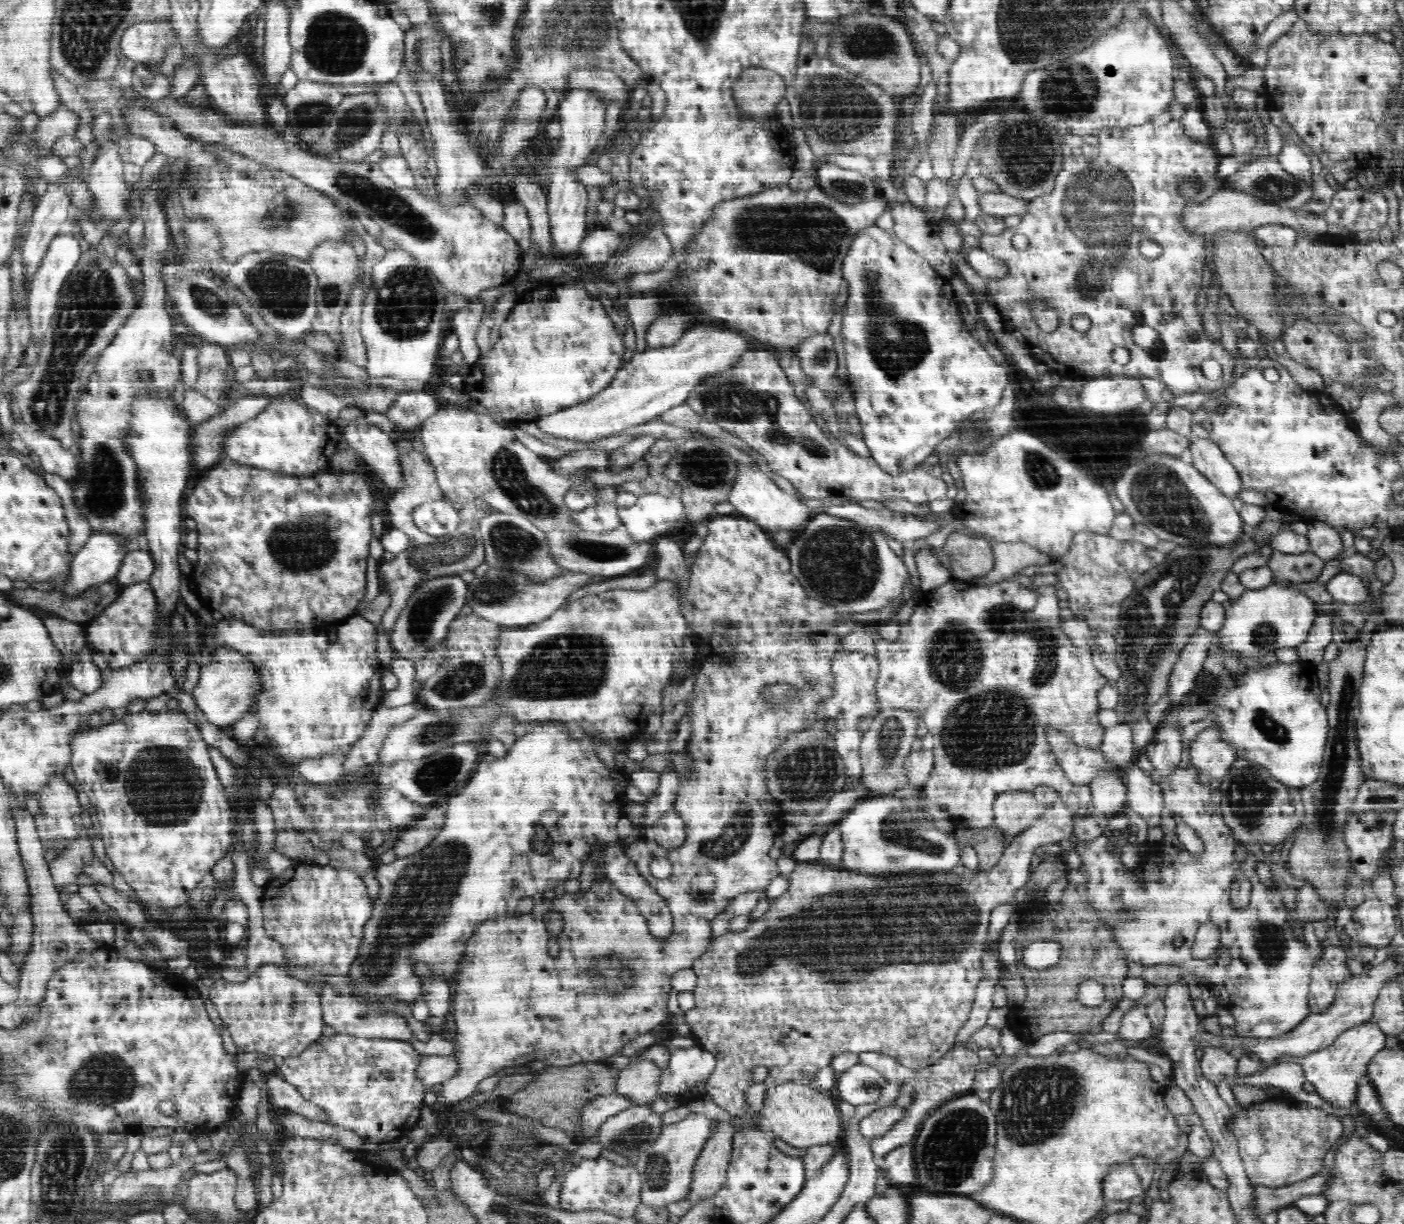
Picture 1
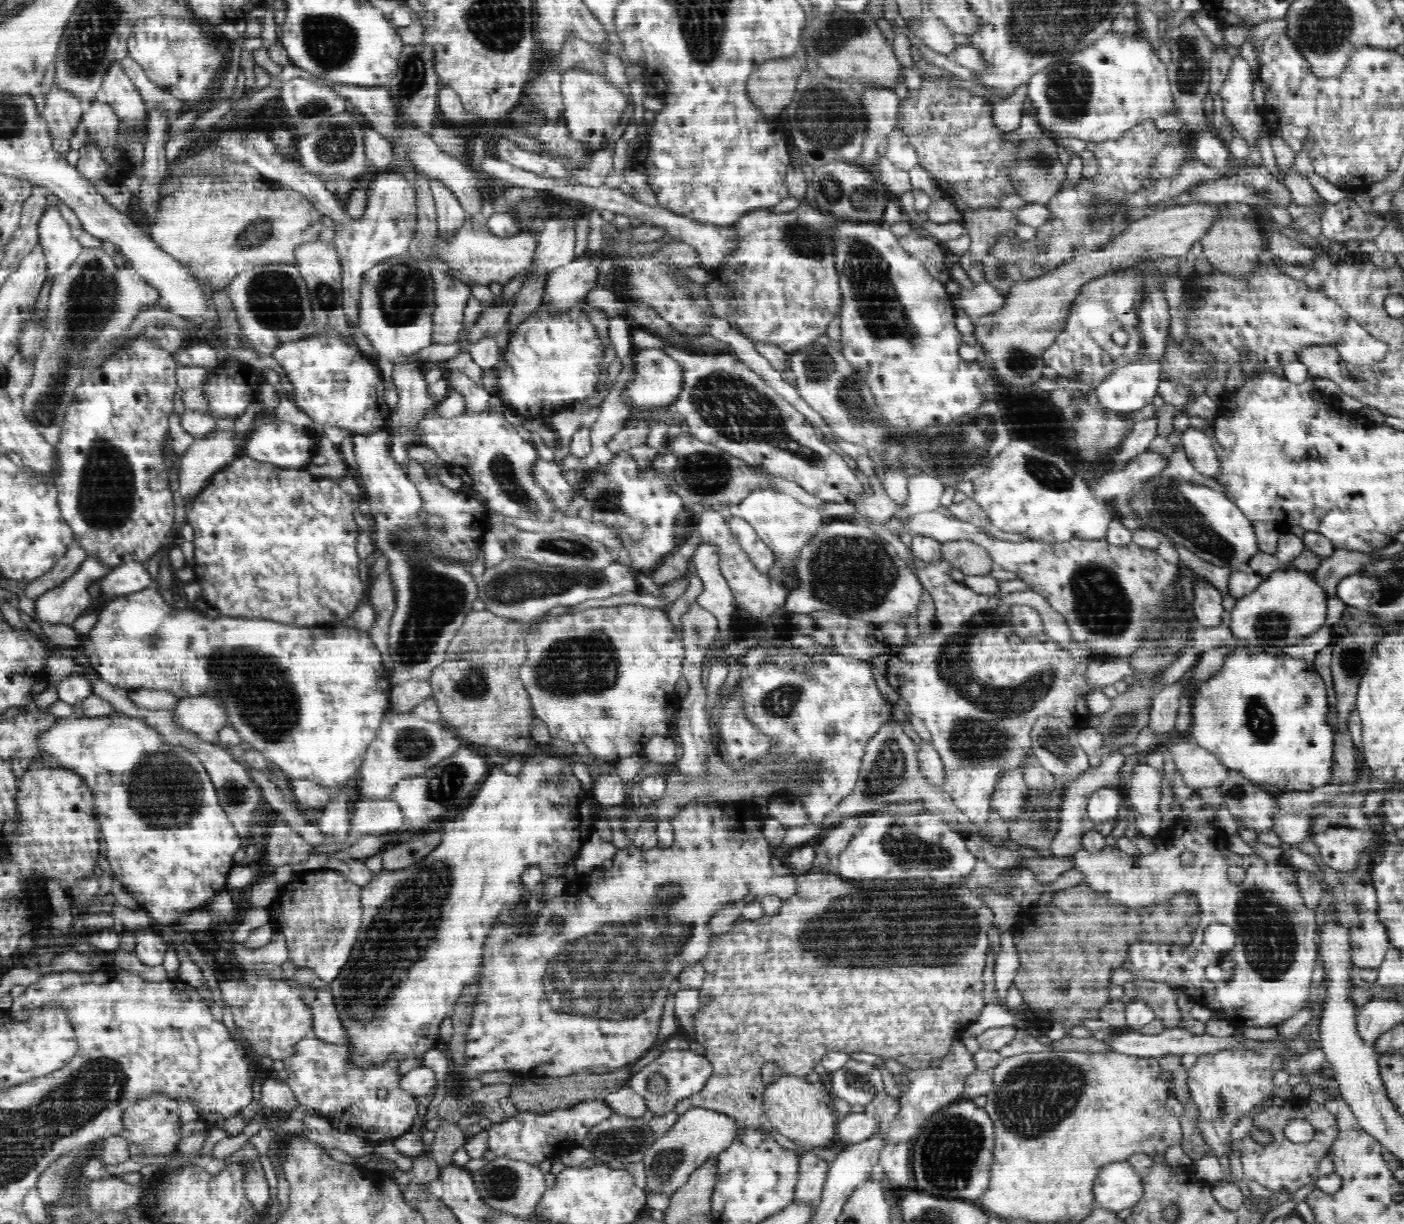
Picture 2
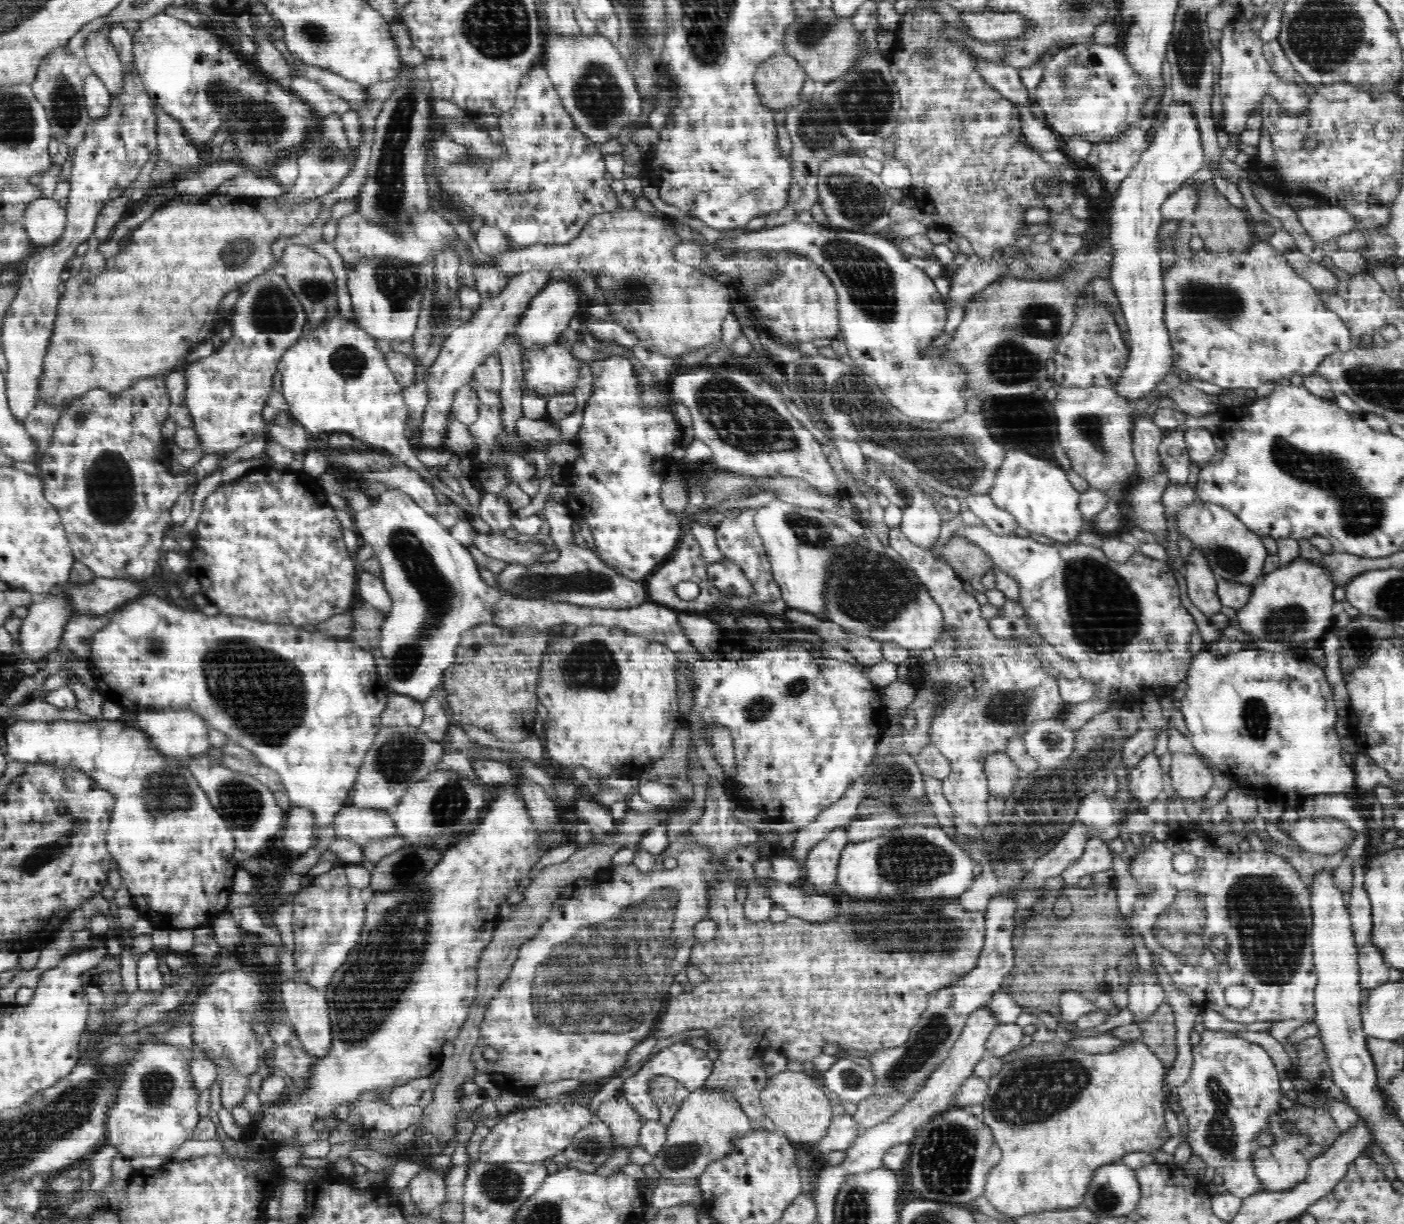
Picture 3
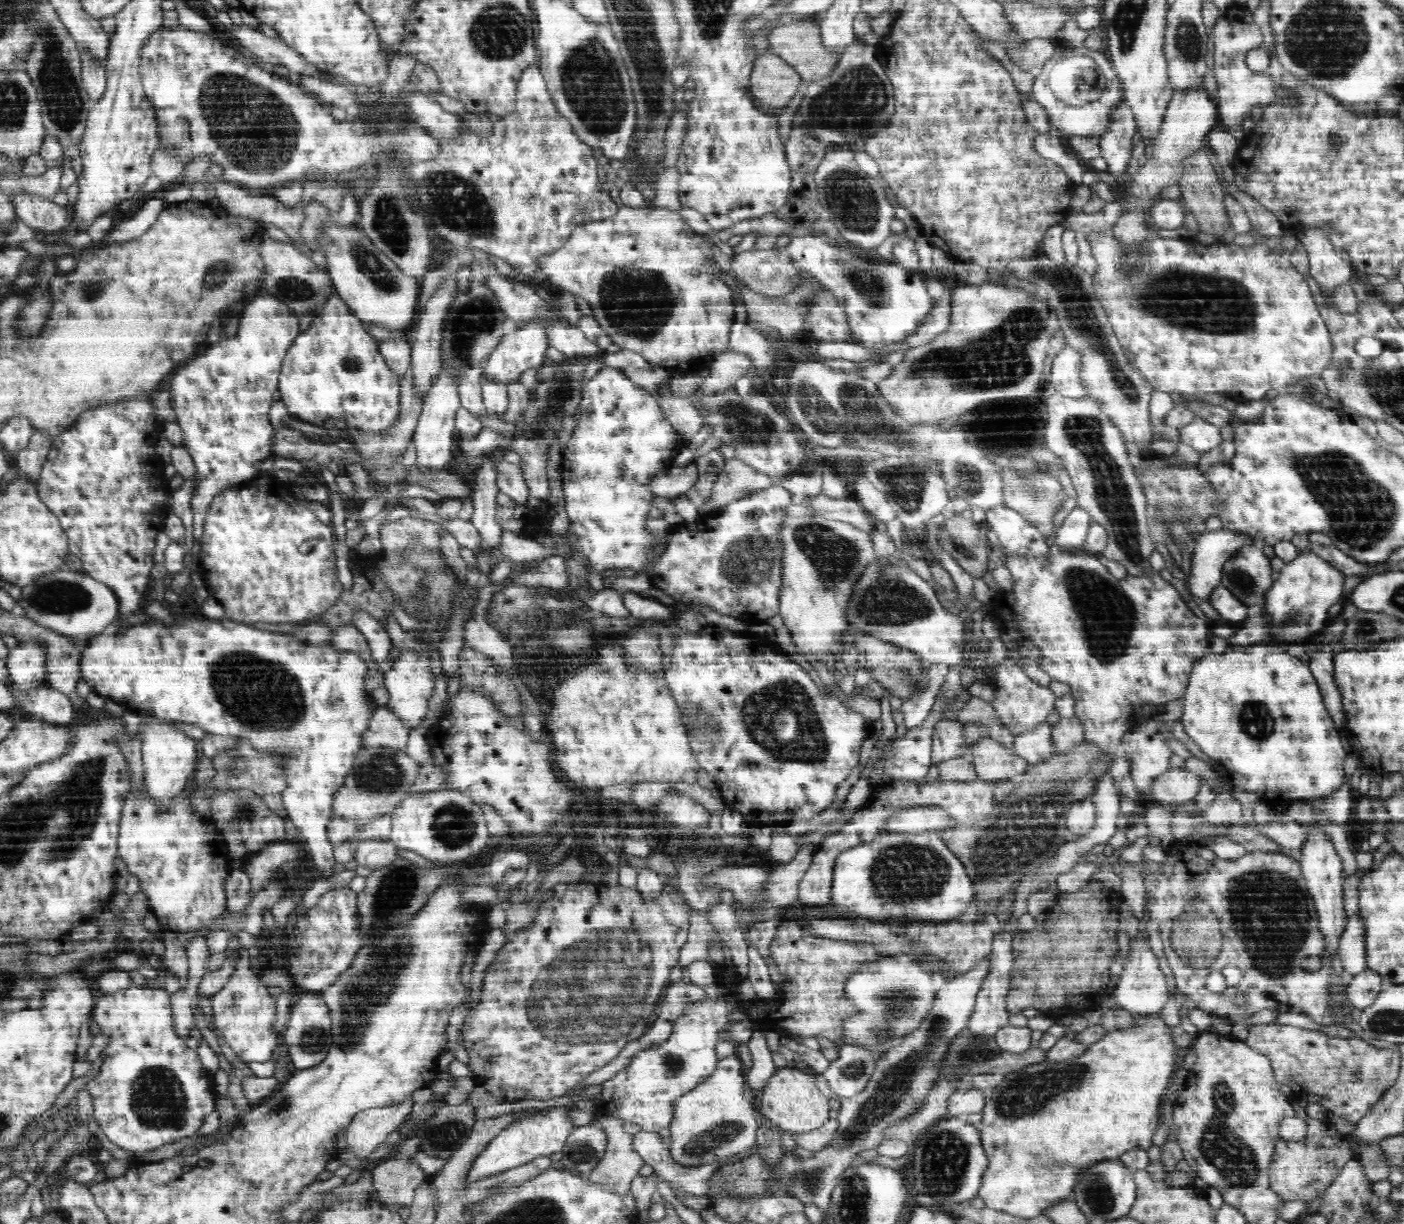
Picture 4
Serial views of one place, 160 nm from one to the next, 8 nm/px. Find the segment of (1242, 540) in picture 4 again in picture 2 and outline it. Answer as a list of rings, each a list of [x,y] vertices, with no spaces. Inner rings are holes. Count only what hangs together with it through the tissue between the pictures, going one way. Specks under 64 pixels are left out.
[[[1206,580],[1193,584],[1192,611],[1200,626],[1216,627],[1222,625],[1223,593]]]

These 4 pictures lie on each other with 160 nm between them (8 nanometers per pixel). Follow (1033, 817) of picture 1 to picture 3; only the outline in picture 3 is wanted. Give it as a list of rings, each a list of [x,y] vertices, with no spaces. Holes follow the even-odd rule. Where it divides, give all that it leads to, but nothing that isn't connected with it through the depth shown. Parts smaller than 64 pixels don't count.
[[[998,751],[985,758],[985,774],[990,794],[1007,798],[1022,773],[1005,752]]]

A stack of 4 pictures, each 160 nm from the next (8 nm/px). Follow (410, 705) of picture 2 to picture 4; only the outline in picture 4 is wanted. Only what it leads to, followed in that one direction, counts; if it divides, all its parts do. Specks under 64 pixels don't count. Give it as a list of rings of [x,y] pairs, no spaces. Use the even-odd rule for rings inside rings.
[[[387,705],[377,706],[364,732],[364,748],[378,748],[381,745],[382,748],[406,749],[410,731],[409,724],[394,716]]]

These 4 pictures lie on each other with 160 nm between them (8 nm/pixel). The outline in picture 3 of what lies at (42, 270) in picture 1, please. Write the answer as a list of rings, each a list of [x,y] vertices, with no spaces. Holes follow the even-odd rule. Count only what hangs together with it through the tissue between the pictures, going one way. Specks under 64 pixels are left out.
[[[40,197],[30,202],[23,211],[20,222],[38,249],[49,247],[61,239],[67,225],[67,212],[58,201]]]

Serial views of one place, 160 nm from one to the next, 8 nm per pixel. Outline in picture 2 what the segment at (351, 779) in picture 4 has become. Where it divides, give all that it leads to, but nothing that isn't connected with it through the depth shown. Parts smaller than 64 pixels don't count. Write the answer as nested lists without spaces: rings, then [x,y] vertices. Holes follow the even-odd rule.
[[[388,712],[359,768],[357,797],[388,798],[400,780],[423,776],[432,766],[452,756],[464,741],[445,724],[428,722],[414,713]]]

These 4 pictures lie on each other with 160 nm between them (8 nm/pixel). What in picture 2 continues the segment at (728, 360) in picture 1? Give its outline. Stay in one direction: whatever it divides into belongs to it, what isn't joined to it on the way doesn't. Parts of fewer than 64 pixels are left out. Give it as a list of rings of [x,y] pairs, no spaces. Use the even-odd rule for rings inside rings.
[[[661,348],[642,349],[633,360],[636,360],[636,378],[634,384],[628,388],[628,394],[624,396],[626,404],[646,414],[650,414],[650,410],[654,408],[660,410],[662,406],[672,405],[684,383],[684,369],[680,368],[678,362],[664,353]]]

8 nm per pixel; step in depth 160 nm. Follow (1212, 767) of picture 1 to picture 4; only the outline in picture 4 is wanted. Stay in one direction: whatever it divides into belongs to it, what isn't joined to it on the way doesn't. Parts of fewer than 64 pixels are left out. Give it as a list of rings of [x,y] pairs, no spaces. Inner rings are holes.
[[[1178,767],[1158,776],[1153,787],[1149,788],[1149,793],[1162,804],[1186,804],[1189,800],[1195,800],[1199,787],[1206,783],[1200,776],[1188,772],[1185,767]]]

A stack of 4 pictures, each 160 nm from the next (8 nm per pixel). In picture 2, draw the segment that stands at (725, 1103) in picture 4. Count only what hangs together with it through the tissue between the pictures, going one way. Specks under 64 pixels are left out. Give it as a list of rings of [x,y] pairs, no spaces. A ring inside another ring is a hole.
[[[690,1108],[680,1115],[677,1122],[664,1136],[656,1139],[643,1156],[648,1194],[670,1196],[682,1188],[696,1168],[700,1168],[710,1156],[720,1155],[732,1144],[739,1132],[738,1125],[730,1116],[706,1108]]]

